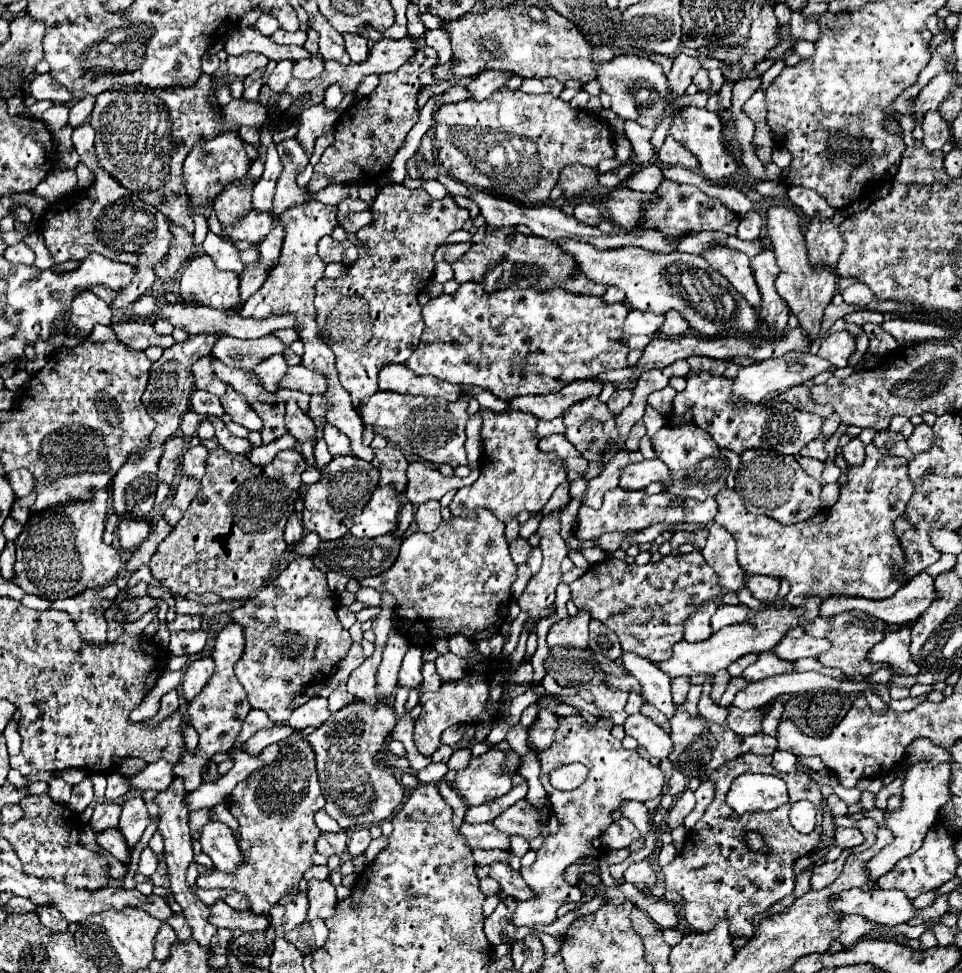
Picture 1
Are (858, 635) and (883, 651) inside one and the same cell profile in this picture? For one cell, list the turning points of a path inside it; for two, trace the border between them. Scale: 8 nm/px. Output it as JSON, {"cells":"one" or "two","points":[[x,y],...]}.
{"cells":"two","points":[[885,631],[883,640],[870,650],[868,657],[873,663],[880,663],[886,666]]}

